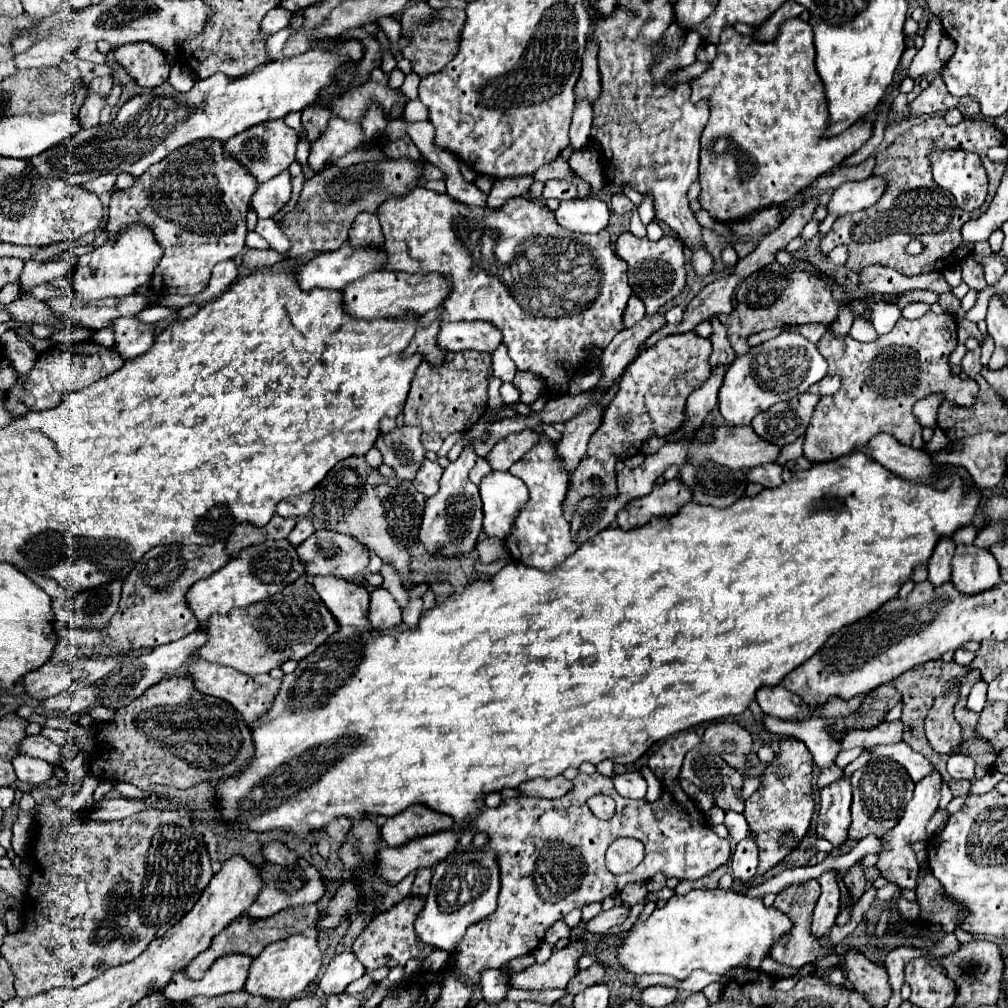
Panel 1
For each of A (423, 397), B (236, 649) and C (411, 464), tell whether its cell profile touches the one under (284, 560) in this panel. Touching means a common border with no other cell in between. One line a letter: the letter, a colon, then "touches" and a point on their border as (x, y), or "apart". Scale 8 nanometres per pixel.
A: apart
B: touches (253, 602)
C: apart

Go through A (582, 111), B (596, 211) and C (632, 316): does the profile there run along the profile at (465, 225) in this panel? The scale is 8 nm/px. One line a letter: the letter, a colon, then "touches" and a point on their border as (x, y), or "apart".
A: apart
B: touches (574, 230)
C: touches (624, 310)

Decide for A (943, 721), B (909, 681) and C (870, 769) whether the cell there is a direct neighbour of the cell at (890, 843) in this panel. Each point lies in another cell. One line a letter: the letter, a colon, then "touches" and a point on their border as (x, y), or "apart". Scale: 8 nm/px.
A: apart
B: touches (938, 772)
C: touches (902, 813)

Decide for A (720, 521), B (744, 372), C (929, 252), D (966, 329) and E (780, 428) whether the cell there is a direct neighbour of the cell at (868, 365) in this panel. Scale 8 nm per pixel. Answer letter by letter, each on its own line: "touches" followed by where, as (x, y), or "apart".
A: touches (837, 458)
B: touches (823, 357)
C: apart
D: touches (956, 331)
E: touches (812, 415)

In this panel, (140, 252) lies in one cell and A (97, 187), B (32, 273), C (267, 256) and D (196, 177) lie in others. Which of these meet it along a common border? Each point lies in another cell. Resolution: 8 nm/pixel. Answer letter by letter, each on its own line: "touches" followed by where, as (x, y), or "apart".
A: apart
B: touches (74, 267)
C: apart
D: touches (154, 236)

